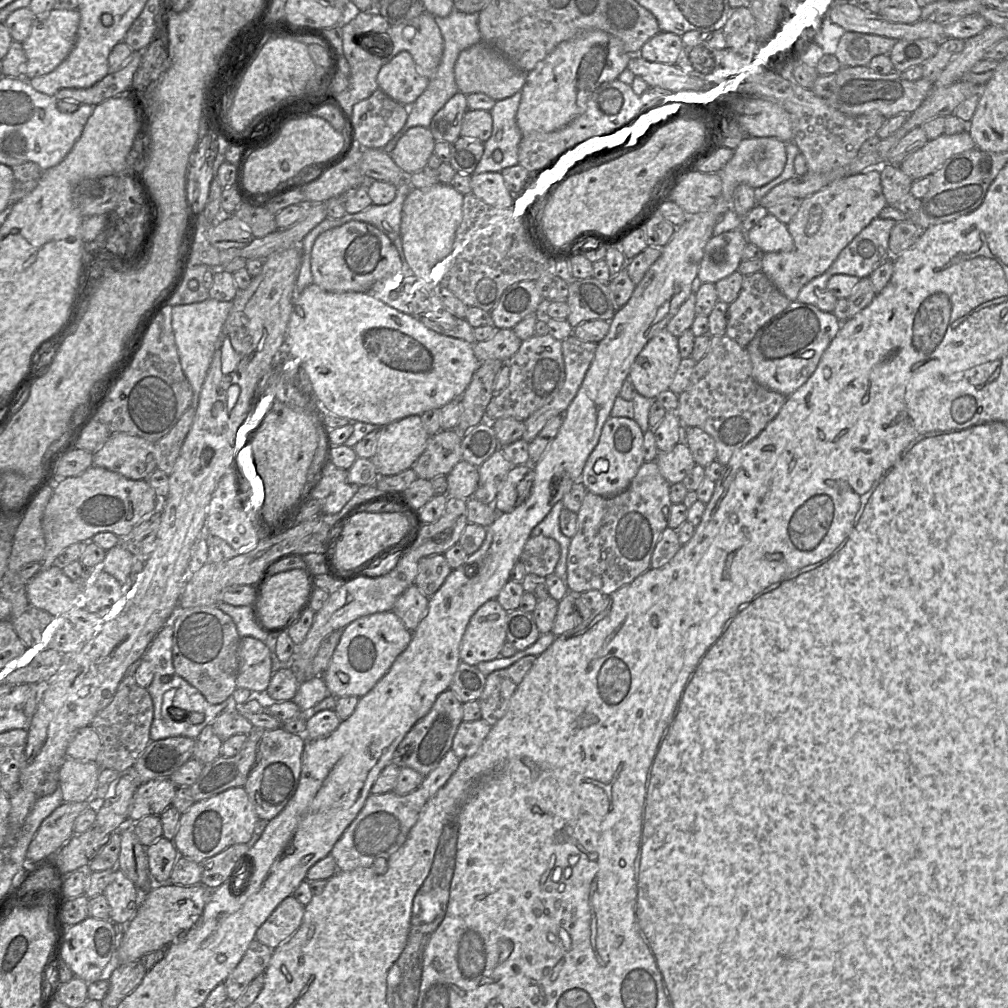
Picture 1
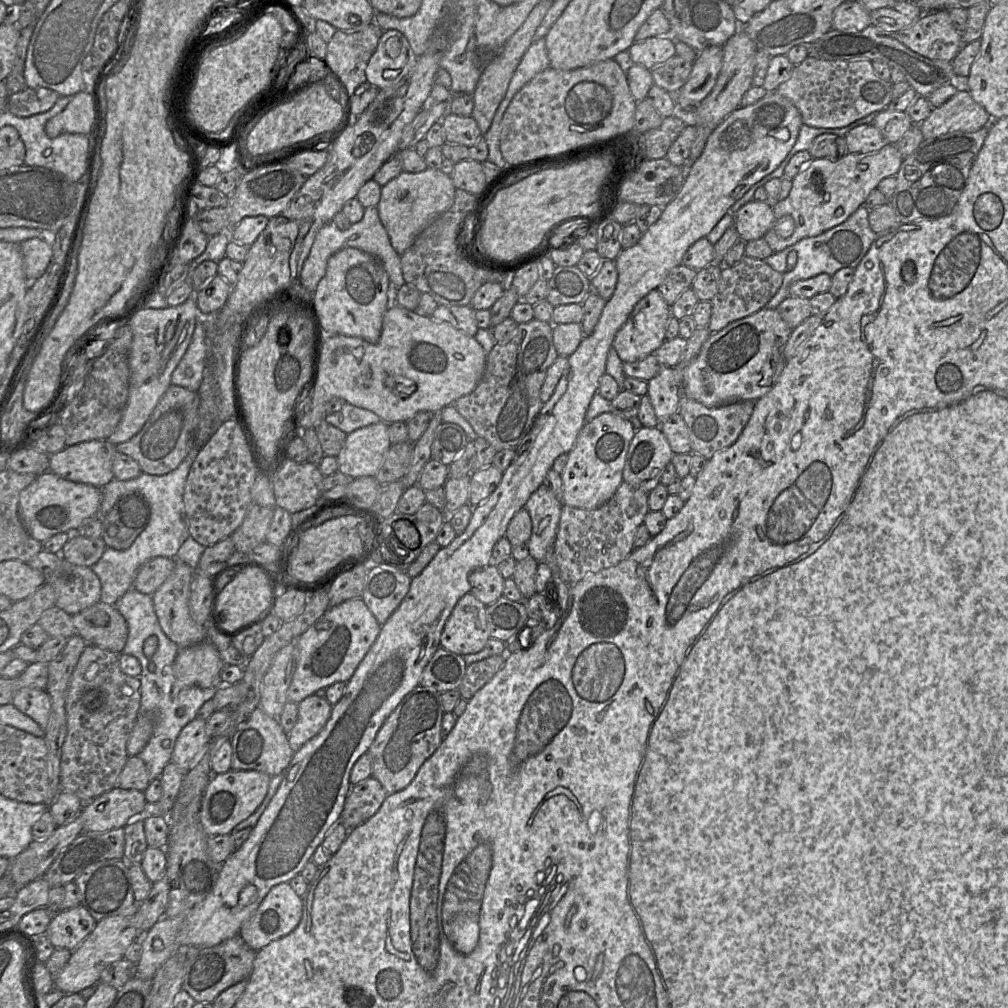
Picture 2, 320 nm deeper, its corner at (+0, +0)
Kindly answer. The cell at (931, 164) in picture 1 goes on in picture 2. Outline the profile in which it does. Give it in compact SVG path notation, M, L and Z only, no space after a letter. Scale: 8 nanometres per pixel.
M961 89L944 104L934 107L919 126L923 139L929 139L957 131L973 132L988 127L991 119L970 92Z

